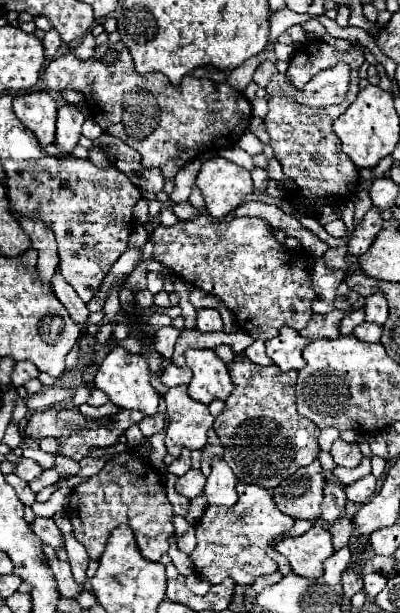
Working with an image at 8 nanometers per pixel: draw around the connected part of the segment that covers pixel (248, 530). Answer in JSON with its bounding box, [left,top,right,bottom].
[190,483,294,585]

